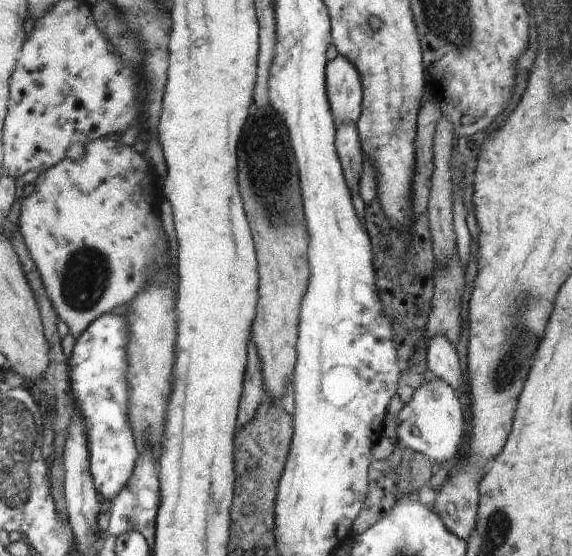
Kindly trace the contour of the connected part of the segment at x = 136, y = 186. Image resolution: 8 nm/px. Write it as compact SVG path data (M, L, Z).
M97 139L85 148L84 158L76 162L63 158L39 174L32 194L20 201L21 212L16 220L50 302L75 339L96 318L130 303L149 281L153 268L163 265L163 256L168 251L165 248L168 240L158 216L162 185L142 154L120 140Z

